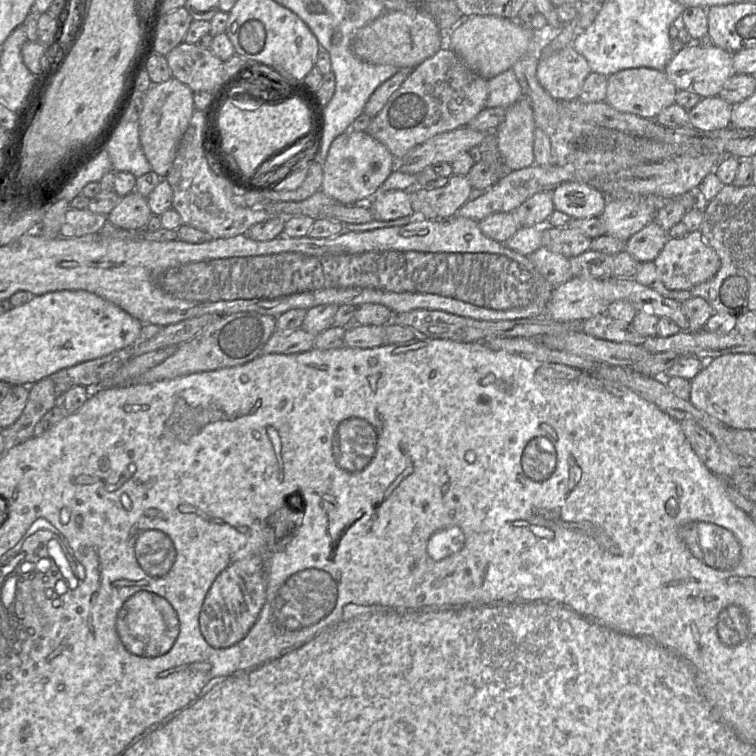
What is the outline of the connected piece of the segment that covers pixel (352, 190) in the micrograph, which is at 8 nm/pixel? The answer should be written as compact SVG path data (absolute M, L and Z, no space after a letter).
M345 132L334 139L323 164L321 191L343 205L364 204L395 170L395 158L366 132Z

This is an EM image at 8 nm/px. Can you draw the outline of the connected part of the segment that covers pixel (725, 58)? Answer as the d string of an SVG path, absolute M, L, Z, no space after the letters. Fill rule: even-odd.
M715 45L706 48L685 47L672 56L664 72L678 90L694 92L701 98L717 96L725 82L735 75L732 54Z

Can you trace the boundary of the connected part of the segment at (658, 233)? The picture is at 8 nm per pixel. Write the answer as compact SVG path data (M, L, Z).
M653 221L626 241L625 251L639 263L653 262L668 238L668 233Z

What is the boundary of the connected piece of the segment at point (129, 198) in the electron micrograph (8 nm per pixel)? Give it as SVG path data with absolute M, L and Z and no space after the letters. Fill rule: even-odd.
M133 191L120 198L119 203L107 215L109 224L129 231L145 229L152 212L146 197Z

